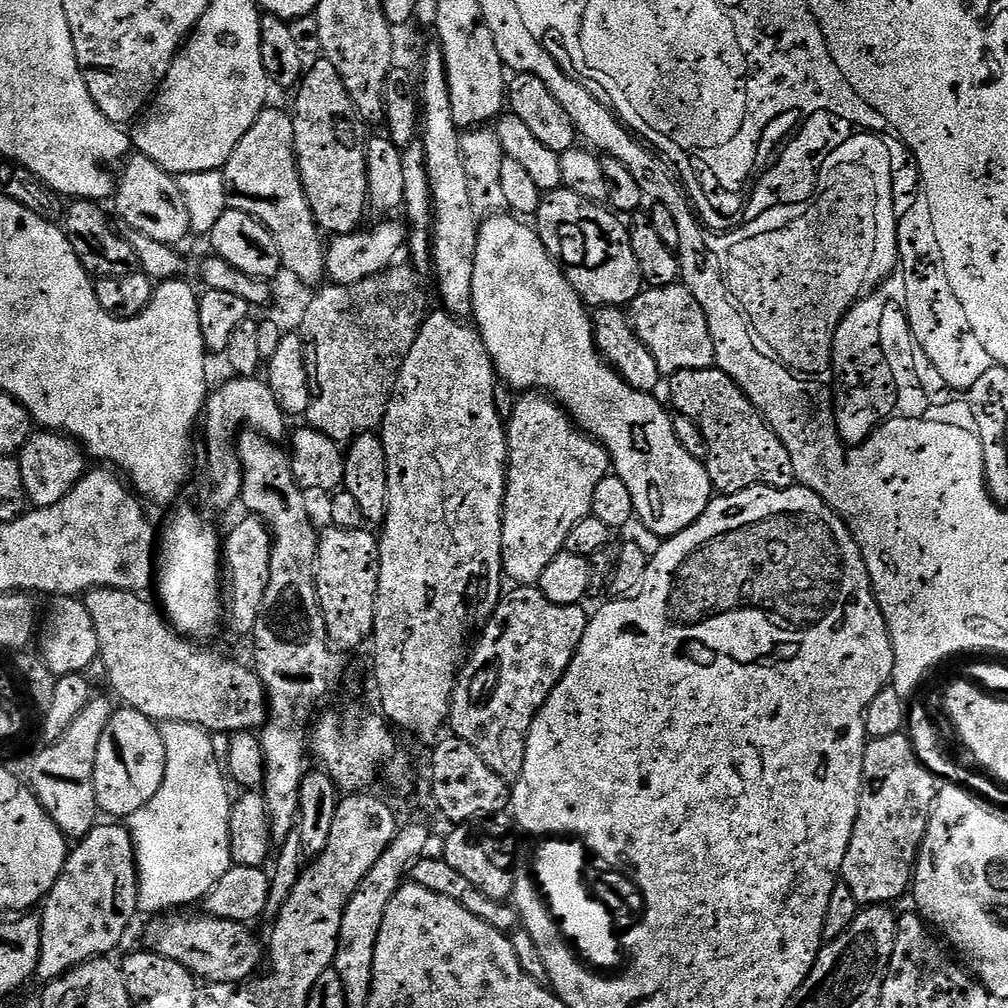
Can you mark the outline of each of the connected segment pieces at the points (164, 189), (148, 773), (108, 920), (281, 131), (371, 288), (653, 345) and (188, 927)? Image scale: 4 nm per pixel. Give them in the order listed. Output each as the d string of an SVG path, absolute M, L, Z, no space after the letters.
M135 155L134 160L127 161L128 170L118 180L114 193L116 208L125 220L127 227L141 232L146 238L171 246L180 246L192 232L190 210L186 208L186 198L182 198L182 190L178 190L178 182L172 173L162 170L152 160Z
M124 706L113 711L112 719L108 721L106 730L102 734L100 744L116 744L124 756L136 758L136 788L126 790L128 802L126 804L106 804L98 806L101 813L112 818L131 818L138 810L142 810L158 794L166 774L166 746L160 737L159 727L150 718L138 714L138 710Z
M97 823L95 830L83 837L77 848L75 845L71 849L63 875L43 903L44 917L38 920L40 965L36 968L36 976L44 982L56 981L90 960L111 957L115 948L123 946L136 916L141 915L140 878L136 871L136 847L132 834L123 823L108 823L112 824Z
M265 107L264 111L260 113L255 126L238 142L234 154L222 169L226 182L228 208L255 216L258 223L261 223L276 240L283 269L298 276L309 288L315 289L325 283L327 275L326 246L324 240L322 242L320 238L322 229L316 223L314 214L310 210L310 202L306 198L304 187L300 181L300 165L296 162L294 126L291 115L287 111L279 112L278 109L272 107Z
M391 266L356 285L324 286L313 295L302 327L302 339L310 349L312 401L306 413L311 427L337 442L375 433L383 425L388 405L398 387L400 369L428 317L428 292L422 276L411 266Z
M677 282L669 288L648 288L630 305L630 319L638 338L646 344L646 350L654 354L654 362L658 362L658 370L668 378L682 370L706 370L716 363L714 342L710 338L710 326L706 322L705 310L698 304L694 294L685 288L683 283Z
M164 914L159 918L149 919L152 921L144 932L143 947L186 966L186 970L200 982L209 980L212 984L240 986L251 981L261 971L260 959L265 959L265 949L248 933L249 929L245 925L202 914L180 915L184 914Z

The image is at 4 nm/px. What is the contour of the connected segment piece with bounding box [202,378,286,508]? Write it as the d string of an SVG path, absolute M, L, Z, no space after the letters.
M232 378L229 384L224 384L220 389L213 391L208 397L206 411L202 417L202 432L208 435L208 468L212 471L212 504L216 508L228 508L232 503L240 500L240 487L242 486L242 472L240 459L236 453L236 441L241 435L240 427L245 424L245 429L255 430L259 435L270 440L283 441L284 420L286 413L280 409L280 404L274 398L271 388L260 378Z

